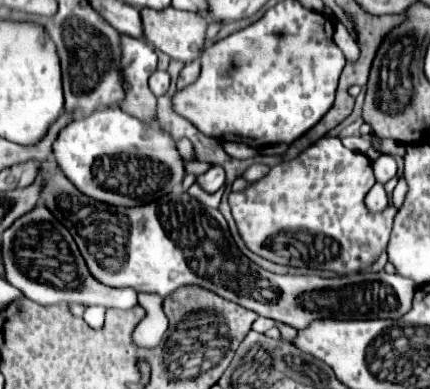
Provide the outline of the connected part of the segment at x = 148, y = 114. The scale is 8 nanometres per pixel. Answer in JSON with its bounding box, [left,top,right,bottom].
[119,35,157,123]

